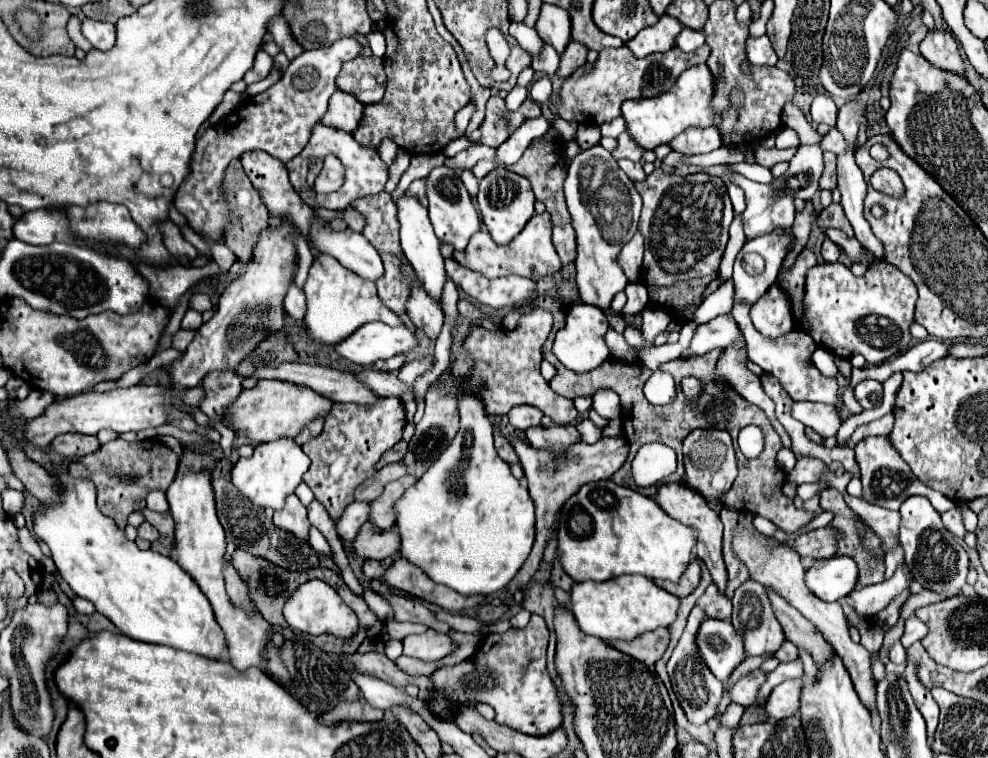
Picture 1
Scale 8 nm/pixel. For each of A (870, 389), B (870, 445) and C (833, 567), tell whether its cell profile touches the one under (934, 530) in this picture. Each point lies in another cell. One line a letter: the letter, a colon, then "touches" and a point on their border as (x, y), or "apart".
A: apart
B: touches (923, 497)
C: apart

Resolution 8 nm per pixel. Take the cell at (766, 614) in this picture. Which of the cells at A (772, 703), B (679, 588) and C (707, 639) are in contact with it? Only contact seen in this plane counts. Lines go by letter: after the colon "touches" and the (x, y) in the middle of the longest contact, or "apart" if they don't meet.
A: apart
B: apart
C: touches (740, 636)

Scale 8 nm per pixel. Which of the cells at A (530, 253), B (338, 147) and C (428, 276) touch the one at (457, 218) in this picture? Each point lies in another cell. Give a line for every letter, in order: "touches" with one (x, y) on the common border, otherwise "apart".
A: touches (469, 241)
B: apart
C: touches (432, 225)

